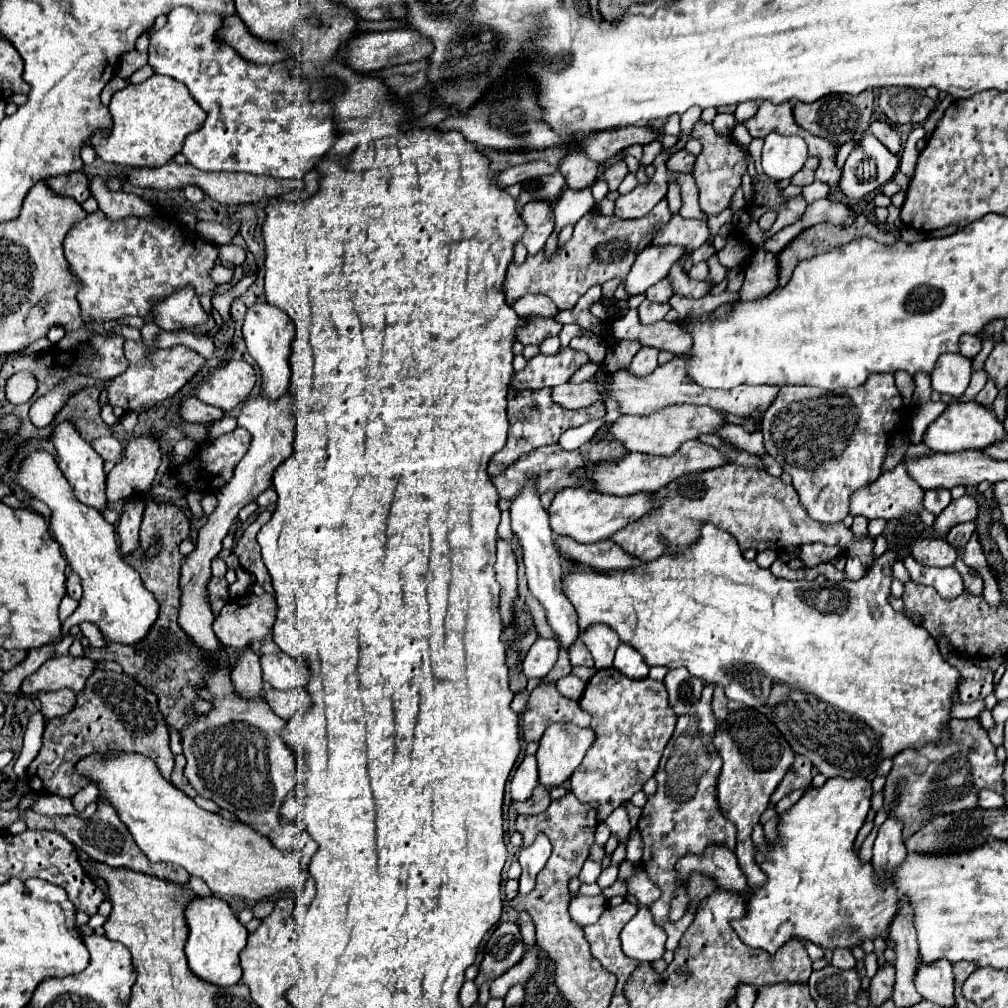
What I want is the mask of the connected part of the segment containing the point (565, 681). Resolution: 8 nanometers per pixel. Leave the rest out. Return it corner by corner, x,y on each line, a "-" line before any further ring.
566,675
566,677
562,677
562,679
556,681
556,689
558,689
564,697
576,699
576,701
582,697
584,687
586,687
586,683
584,683
582,679
574,677
574,675

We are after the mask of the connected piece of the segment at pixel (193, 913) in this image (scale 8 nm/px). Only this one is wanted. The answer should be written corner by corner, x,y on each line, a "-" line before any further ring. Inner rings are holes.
196,897
186,909
186,921
190,927
188,943
186,943
186,957
190,969
204,981
232,987
242,979
240,969
240,951
246,945
248,931
232,913
230,905
218,897

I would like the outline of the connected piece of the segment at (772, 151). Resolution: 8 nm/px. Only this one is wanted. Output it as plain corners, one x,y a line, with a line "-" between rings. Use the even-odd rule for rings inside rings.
770,133
764,137
762,149
762,169
768,177
780,181
790,179
808,159
806,141
802,137
786,137
780,133

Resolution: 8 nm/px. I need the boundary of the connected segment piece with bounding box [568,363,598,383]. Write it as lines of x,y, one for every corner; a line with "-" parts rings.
586,363
582,369
576,371
576,375
572,375
568,379
568,383
582,383
582,381
588,381
592,379
592,375
598,371
598,365
596,363

